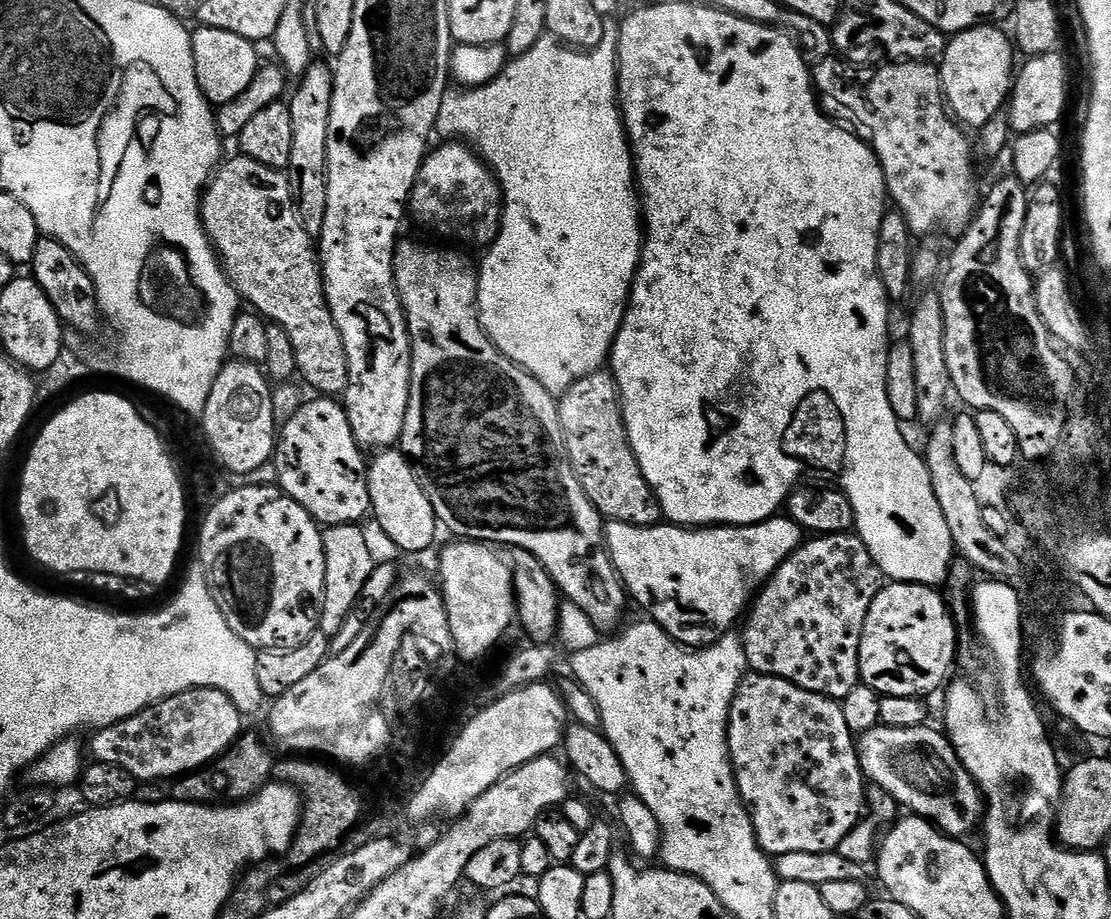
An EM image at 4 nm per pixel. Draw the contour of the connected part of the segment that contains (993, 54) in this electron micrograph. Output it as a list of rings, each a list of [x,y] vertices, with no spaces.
[[[985,22],[975,28],[967,28],[964,32],[955,33],[945,43],[944,54],[939,61],[940,81],[944,91],[944,103],[951,115],[965,129],[978,130],[990,122],[1007,105],[1009,95],[1014,83],[1014,67],[1012,68],[1012,52],[1014,53],[1014,44],[1010,39],[1009,33],[1003,32],[1003,27],[993,26]]]

